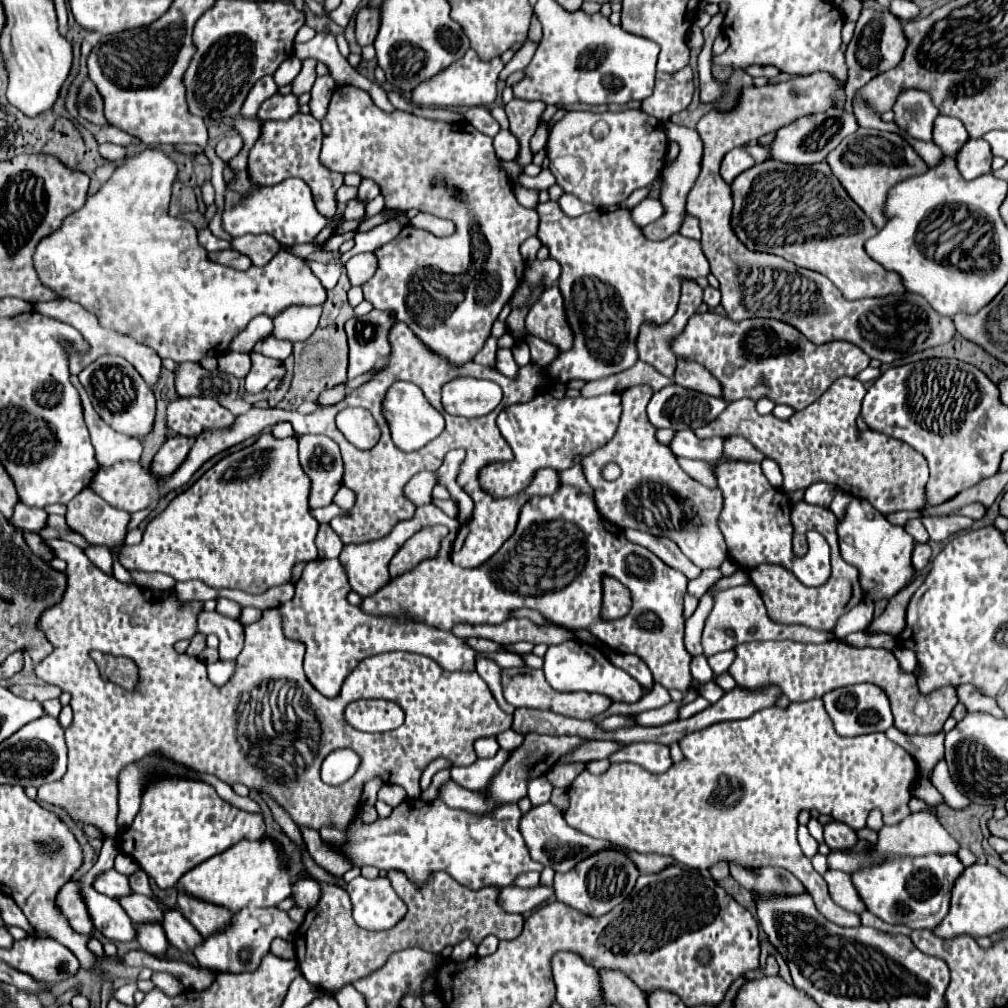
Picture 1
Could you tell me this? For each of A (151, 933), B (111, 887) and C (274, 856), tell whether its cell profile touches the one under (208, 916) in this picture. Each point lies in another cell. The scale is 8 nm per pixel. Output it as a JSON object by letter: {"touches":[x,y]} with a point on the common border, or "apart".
{"A":"apart","B":"apart","C":{"touches":[206,900]}}

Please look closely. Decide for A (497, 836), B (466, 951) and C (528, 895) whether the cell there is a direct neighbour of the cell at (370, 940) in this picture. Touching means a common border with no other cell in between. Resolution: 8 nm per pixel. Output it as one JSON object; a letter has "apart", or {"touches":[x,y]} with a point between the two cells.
{"A":{"touches":[443,872]},"B":{"touches":[466,939]},"C":{"touches":[503,907]}}

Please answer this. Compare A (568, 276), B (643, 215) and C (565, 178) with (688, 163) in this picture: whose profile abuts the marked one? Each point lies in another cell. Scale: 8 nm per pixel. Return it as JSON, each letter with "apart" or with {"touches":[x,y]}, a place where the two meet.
{"A":{"touches":[655,239]},"B":{"touches":[660,216]},"C":{"touches":[665,133]}}

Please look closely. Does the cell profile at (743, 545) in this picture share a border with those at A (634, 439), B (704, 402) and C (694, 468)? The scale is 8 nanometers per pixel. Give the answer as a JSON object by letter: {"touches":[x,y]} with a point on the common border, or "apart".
{"A":{"touches":[717,522]},"B":{"touches":[685,429]},"C":{"touches":[704,463]}}

